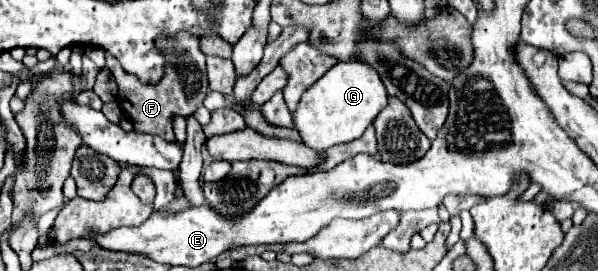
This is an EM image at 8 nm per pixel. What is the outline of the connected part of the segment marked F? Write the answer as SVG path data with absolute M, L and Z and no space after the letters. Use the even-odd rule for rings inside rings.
M183 33L177 35L171 43L159 43L163 47L163 55L167 55L167 71L161 83L155 87L143 87L135 75L127 75L123 67L119 67L119 61L113 55L107 55L107 69L117 81L117 103L133 123L135 131L151 133L151 135L163 135L163 139L173 141L173 119L177 115L189 117L195 113L197 107L203 105L203 99L209 91L207 83L207 71L205 71L205 55L199 51L199 39Z

